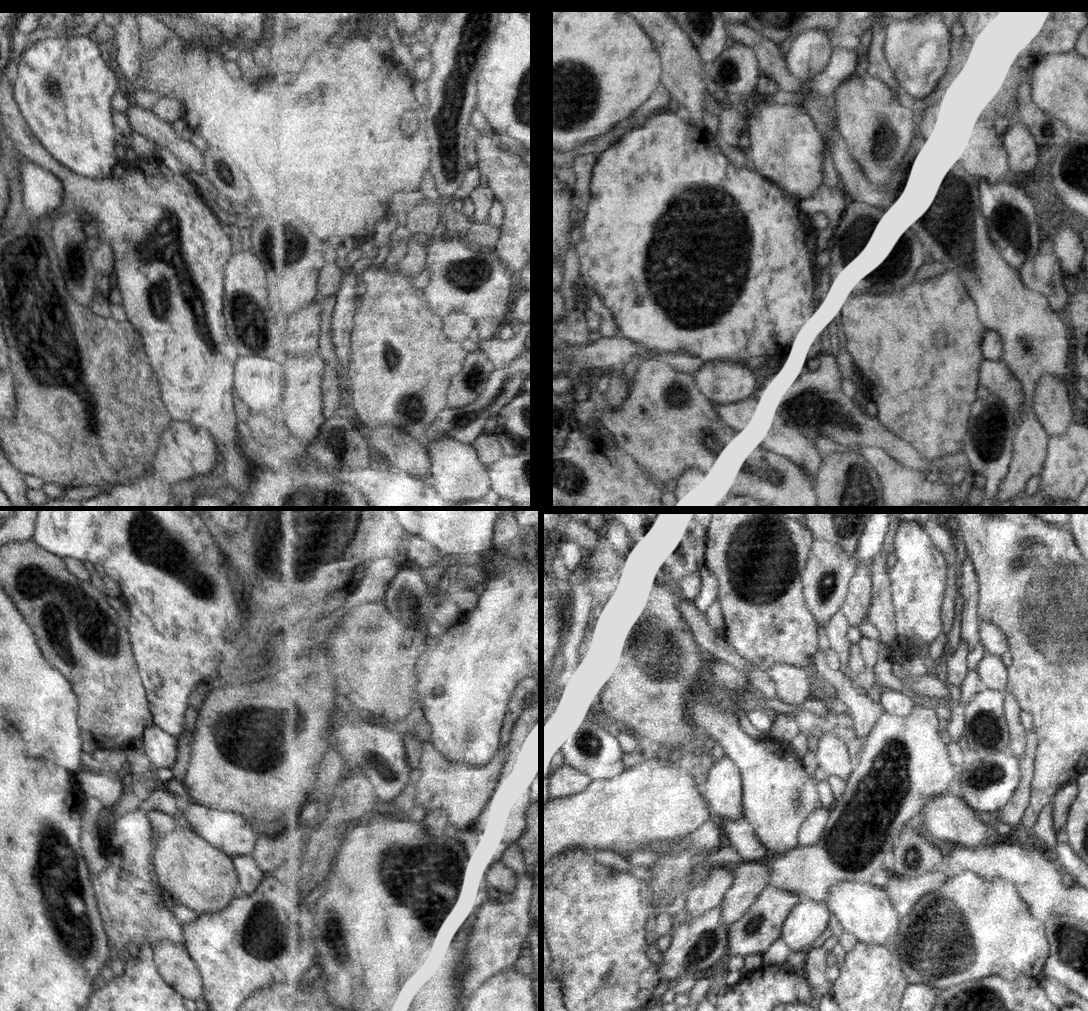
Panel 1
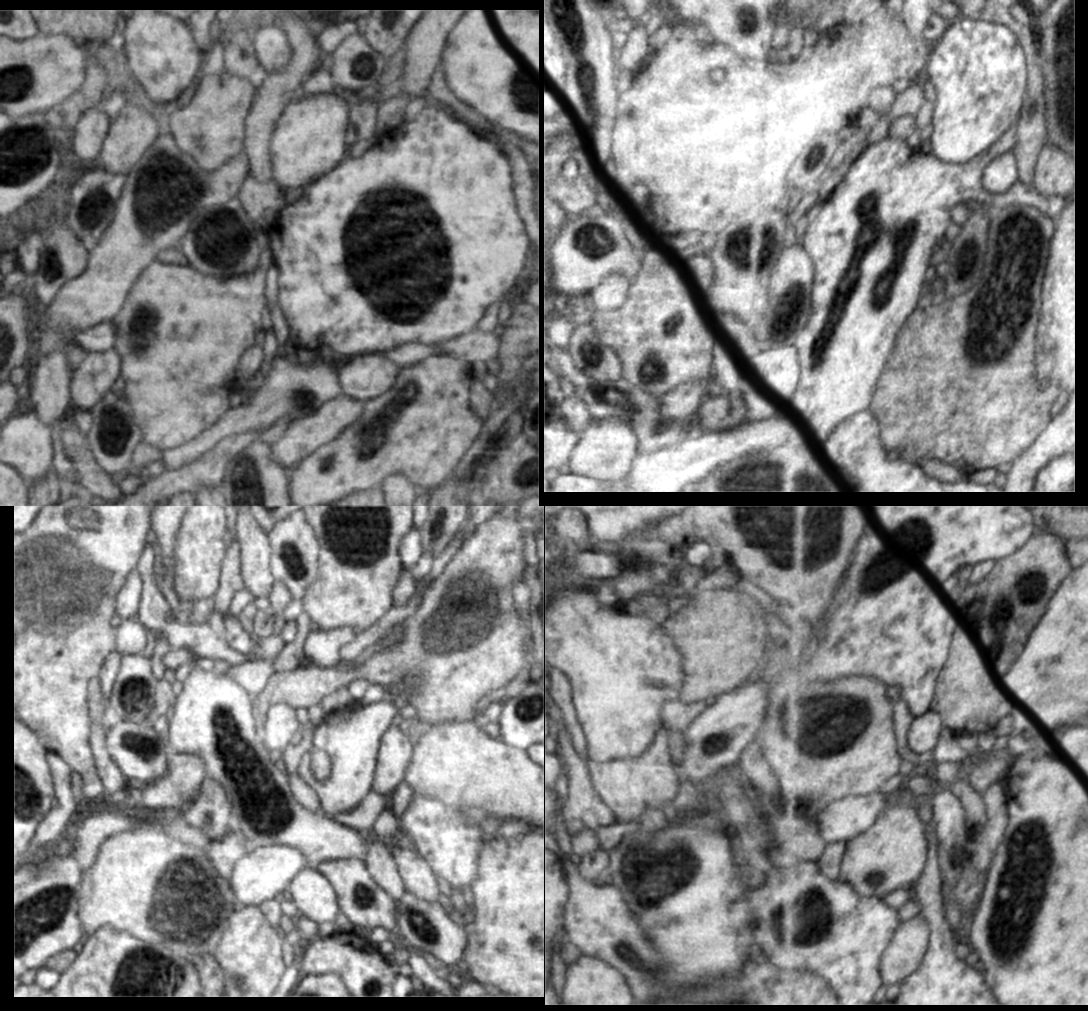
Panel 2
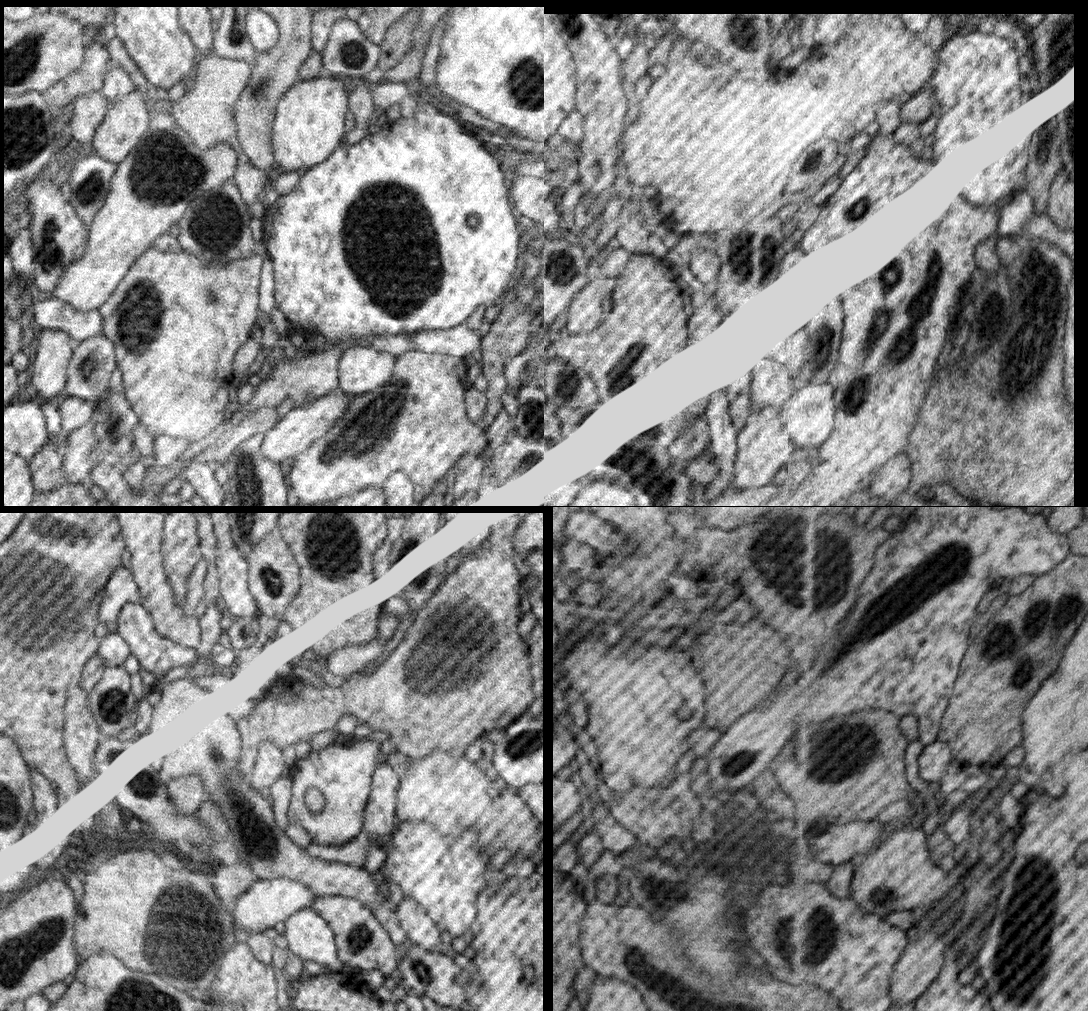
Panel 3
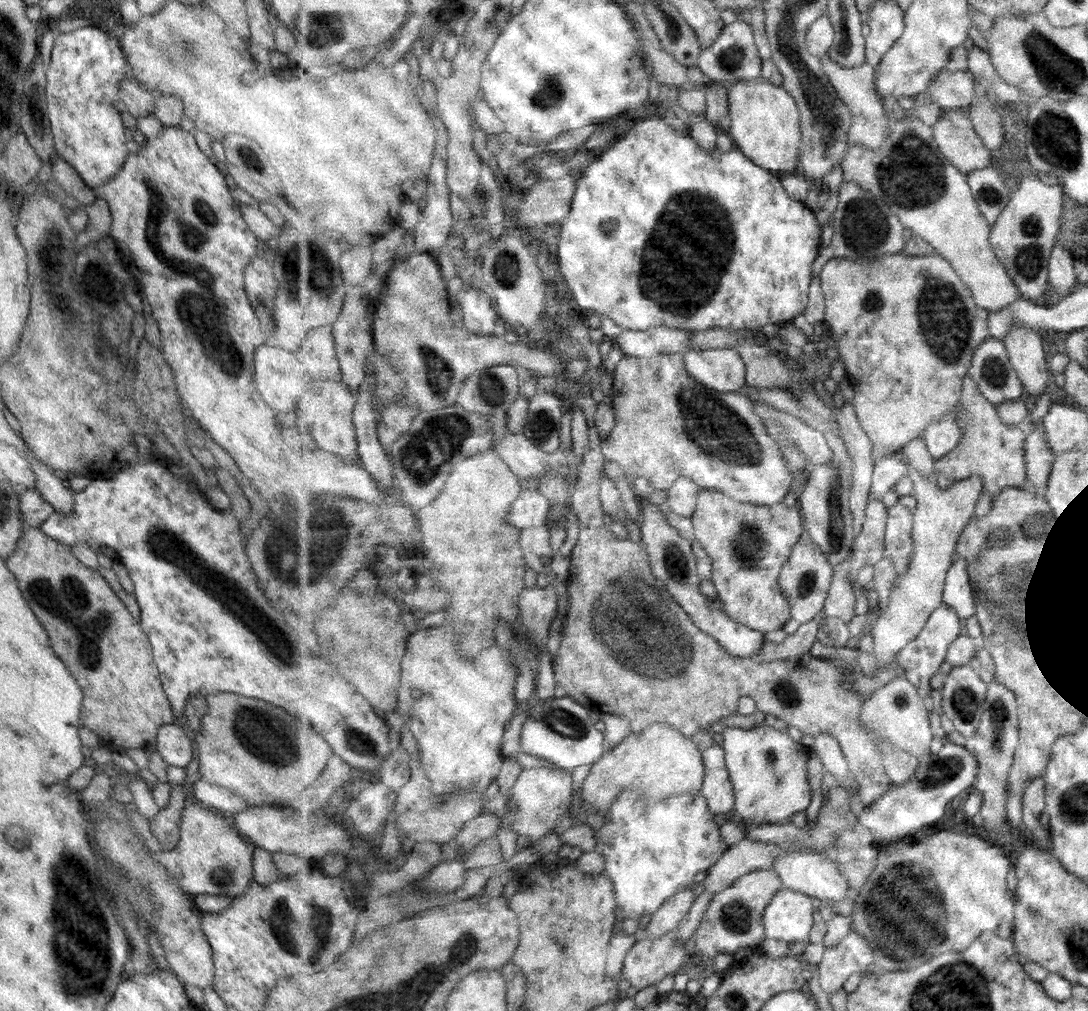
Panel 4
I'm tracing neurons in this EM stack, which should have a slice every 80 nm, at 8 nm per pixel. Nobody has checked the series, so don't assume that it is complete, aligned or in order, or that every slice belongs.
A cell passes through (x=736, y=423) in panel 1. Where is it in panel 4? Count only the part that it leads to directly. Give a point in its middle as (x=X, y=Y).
(x=779, y=425)

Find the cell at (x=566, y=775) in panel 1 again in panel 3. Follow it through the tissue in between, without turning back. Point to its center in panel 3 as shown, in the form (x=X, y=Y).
(x=560, y=800)

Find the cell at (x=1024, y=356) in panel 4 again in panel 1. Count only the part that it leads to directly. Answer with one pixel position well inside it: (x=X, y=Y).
(x=1053, y=406)

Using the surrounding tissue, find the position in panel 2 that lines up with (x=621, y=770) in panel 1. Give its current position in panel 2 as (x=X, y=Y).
(x=494, y=738)

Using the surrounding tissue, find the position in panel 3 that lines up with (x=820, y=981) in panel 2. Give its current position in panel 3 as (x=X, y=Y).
(x=831, y=1001)

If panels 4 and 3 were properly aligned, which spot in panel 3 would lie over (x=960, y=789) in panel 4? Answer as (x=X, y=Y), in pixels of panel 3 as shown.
(x=133, y=806)

